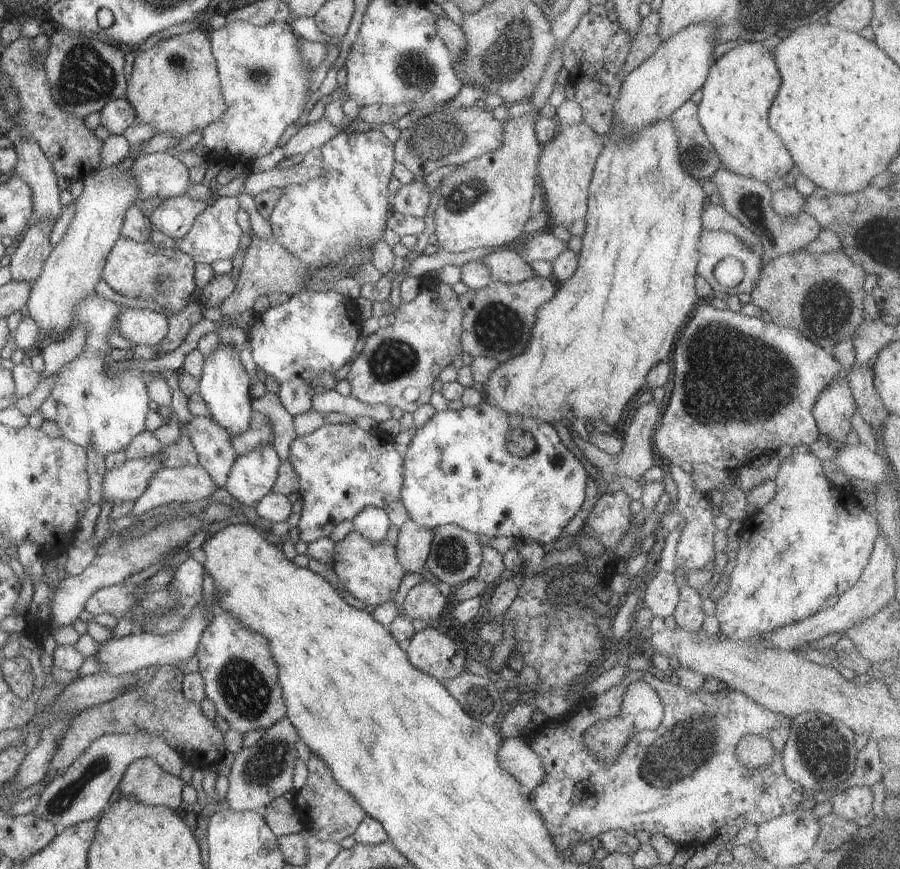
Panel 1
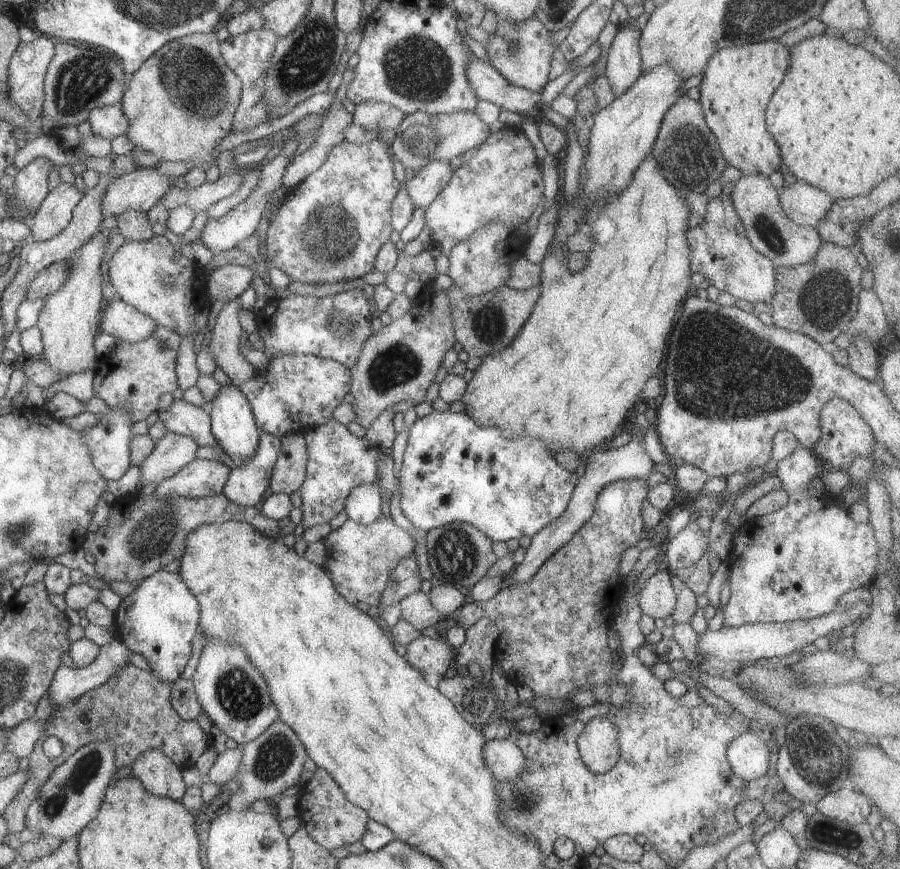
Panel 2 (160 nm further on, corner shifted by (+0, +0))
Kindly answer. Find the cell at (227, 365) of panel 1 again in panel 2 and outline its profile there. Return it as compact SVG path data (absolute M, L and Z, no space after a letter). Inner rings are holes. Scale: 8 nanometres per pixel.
M235 385L225 388L221 386L216 398L213 400L213 409L209 412L209 415L211 416L212 434L223 452L238 461L254 456L259 445L261 430L256 424L250 403L240 388Z

